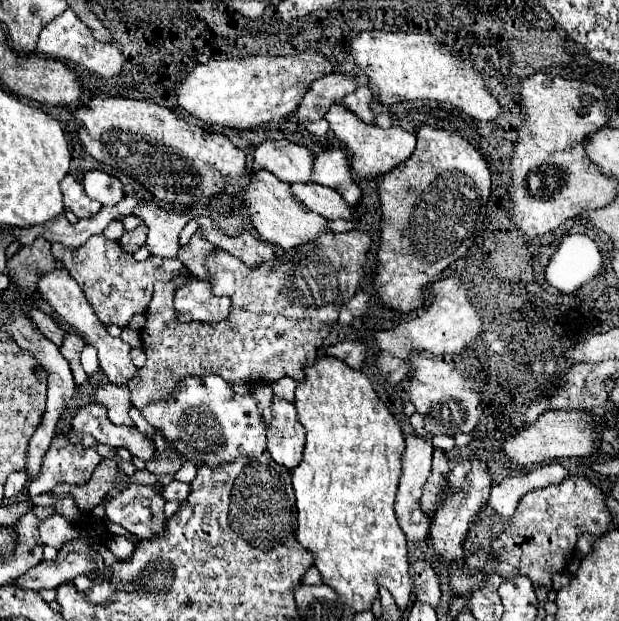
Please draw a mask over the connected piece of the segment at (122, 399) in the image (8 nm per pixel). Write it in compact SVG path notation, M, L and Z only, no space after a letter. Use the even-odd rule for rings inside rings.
M108 383L100 389L96 389L92 401L102 403L108 409L108 417L112 423L126 423L134 427L134 421L130 419L130 389L128 387L118 387L114 383Z

